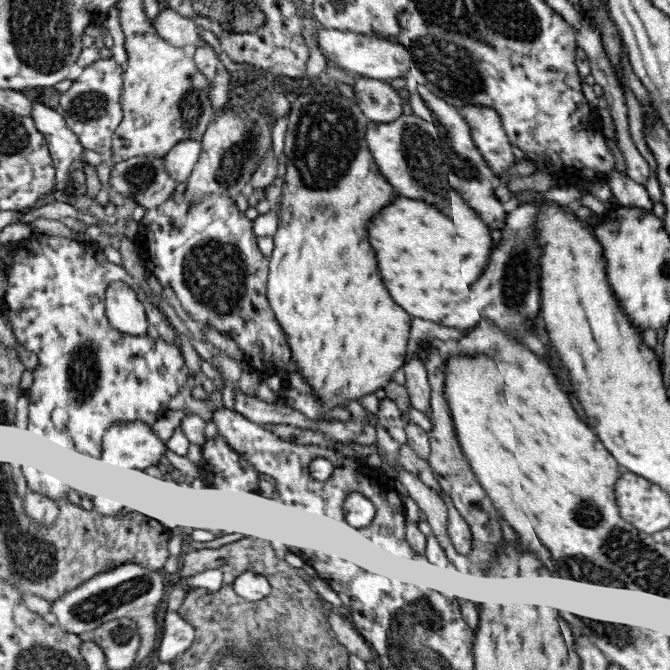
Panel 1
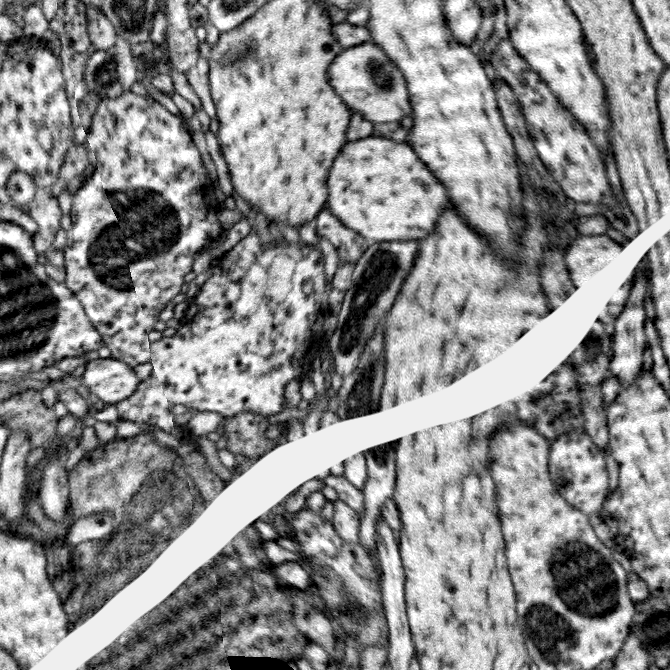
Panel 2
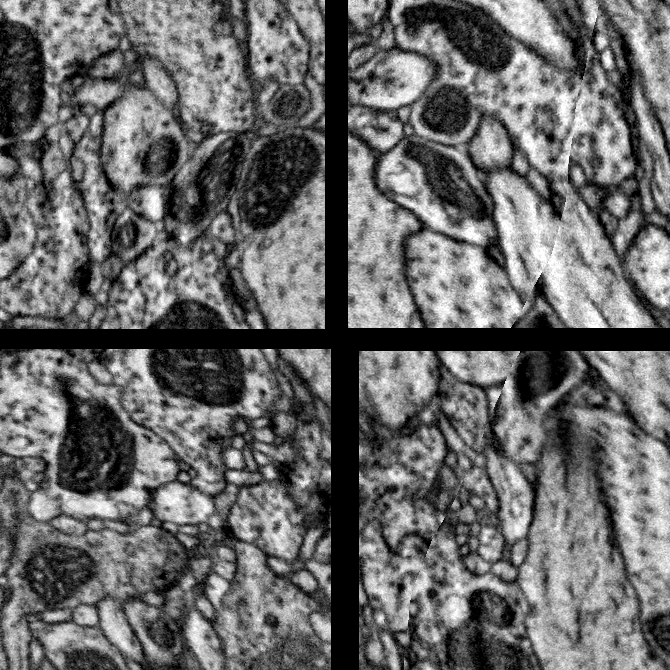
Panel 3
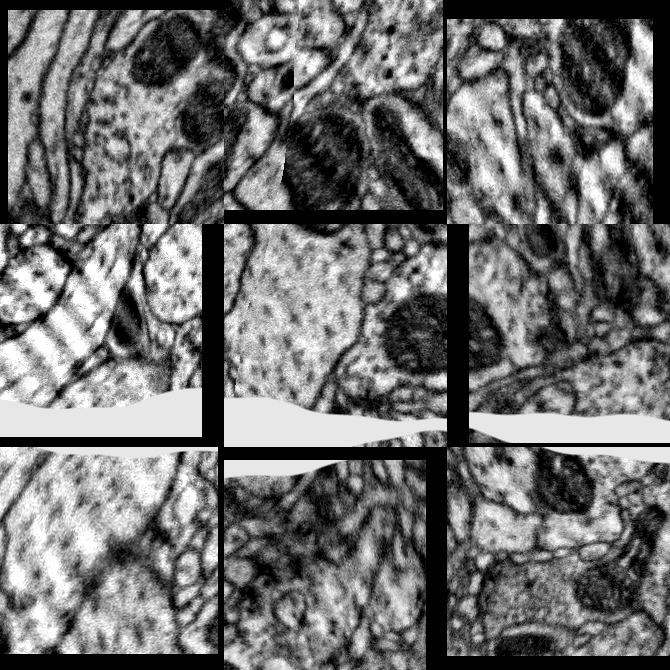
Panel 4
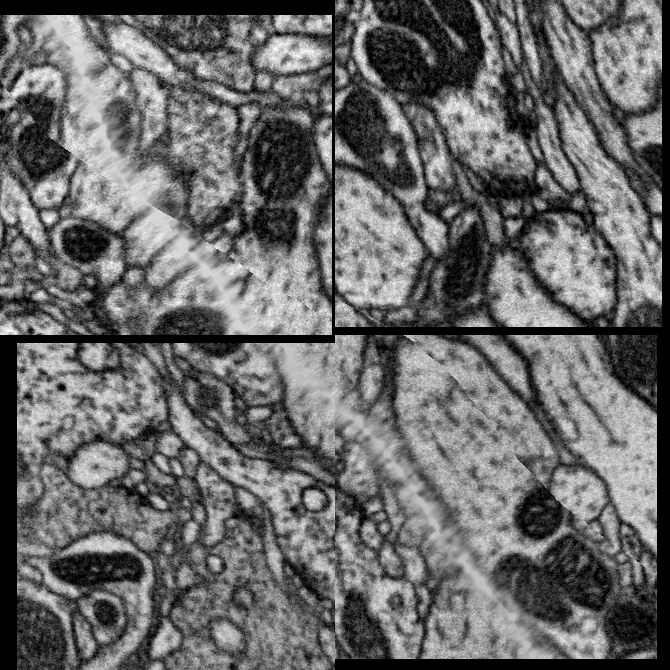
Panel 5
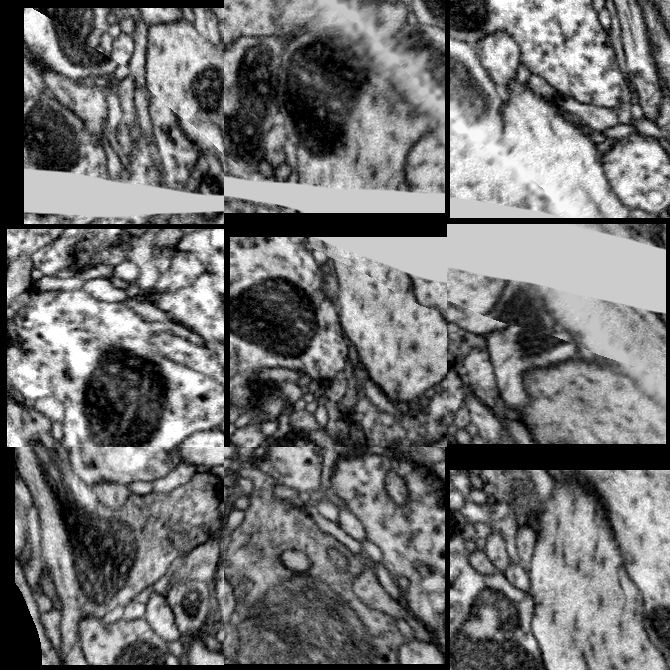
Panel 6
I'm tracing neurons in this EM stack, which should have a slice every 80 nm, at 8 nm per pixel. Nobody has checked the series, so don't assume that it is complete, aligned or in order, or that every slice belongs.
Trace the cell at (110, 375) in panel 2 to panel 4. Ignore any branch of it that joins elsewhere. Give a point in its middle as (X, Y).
(498, 528)

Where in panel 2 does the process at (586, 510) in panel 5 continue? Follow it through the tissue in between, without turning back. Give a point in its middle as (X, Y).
(577, 469)

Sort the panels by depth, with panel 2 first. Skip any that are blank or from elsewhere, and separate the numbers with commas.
2, 3, 6, 4, 1, 5

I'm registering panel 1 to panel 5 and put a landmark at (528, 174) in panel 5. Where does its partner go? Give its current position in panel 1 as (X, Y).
(599, 166)

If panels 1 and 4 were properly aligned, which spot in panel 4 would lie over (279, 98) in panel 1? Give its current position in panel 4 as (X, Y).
(373, 122)

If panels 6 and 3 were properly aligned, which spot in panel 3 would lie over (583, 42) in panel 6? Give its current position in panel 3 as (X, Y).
(586, 98)

